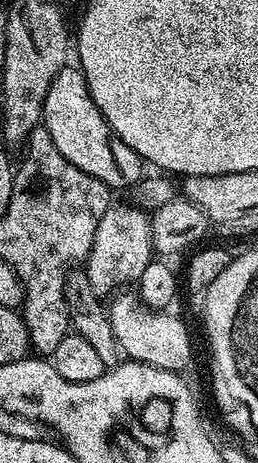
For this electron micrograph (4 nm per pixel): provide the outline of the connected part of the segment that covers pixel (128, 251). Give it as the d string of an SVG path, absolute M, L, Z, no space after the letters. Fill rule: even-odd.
M111 204L96 224L96 236L92 240L92 248L86 257L84 269L95 293L99 296L110 296L119 288L125 287L122 285L129 278L130 281L137 280L144 268L148 268L153 254L150 214L131 204Z

